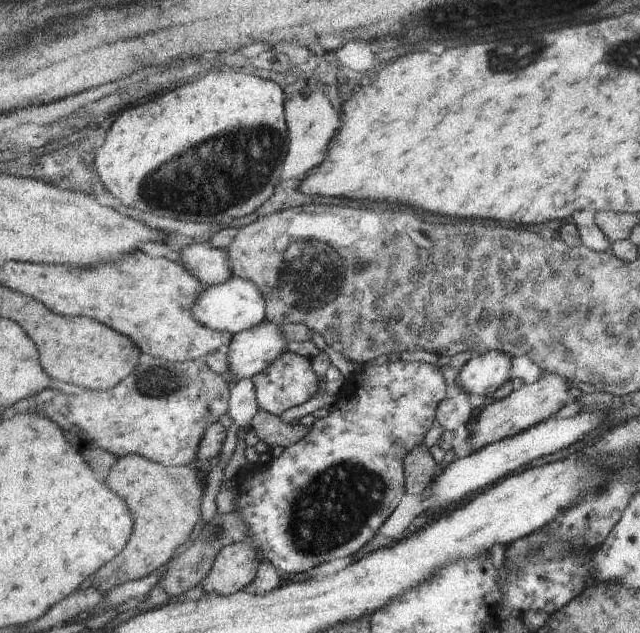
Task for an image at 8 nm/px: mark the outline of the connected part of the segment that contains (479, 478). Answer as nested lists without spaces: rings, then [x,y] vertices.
[[[579,413],[564,419],[550,419],[541,422],[527,431],[518,433],[513,437],[493,442],[487,447],[473,452],[464,458],[455,458],[443,471],[431,488],[431,495],[435,497],[433,509],[445,509],[452,505],[452,509],[463,505],[467,499],[472,499],[475,491],[489,488],[501,481],[503,478],[516,473],[521,466],[530,464],[532,461],[551,455],[555,451],[561,451],[569,443],[581,439],[585,433],[595,429],[601,419],[599,413]]]

